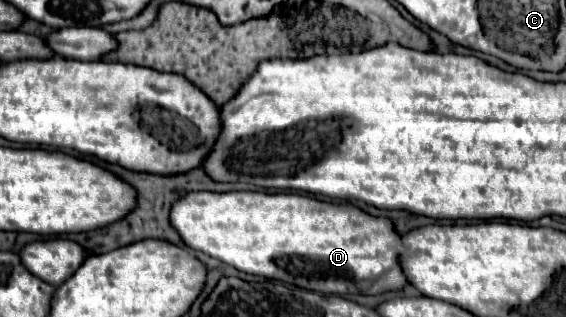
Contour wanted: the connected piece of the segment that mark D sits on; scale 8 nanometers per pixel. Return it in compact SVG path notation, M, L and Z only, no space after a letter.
M188 192L182 198L174 200L172 208L170 208L170 226L180 234L180 238L184 240L184 244L192 250L204 252L224 264L232 264L236 270L242 270L246 274L256 274L256 276L264 276L264 278L272 278L272 280L282 280L282 282L290 282L296 284L300 288L306 290L314 290L314 292L322 292L322 294L382 294L382 292L392 292L392 290L400 290L402 286L406 286L406 278L396 262L398 250L400 250L400 236L394 232L392 222L388 218L374 218L366 212L362 212L360 208L352 206L352 204L332 204L332 202L320 202L316 198L308 198L308 196L300 196L300 194L264 194L264 192Z

